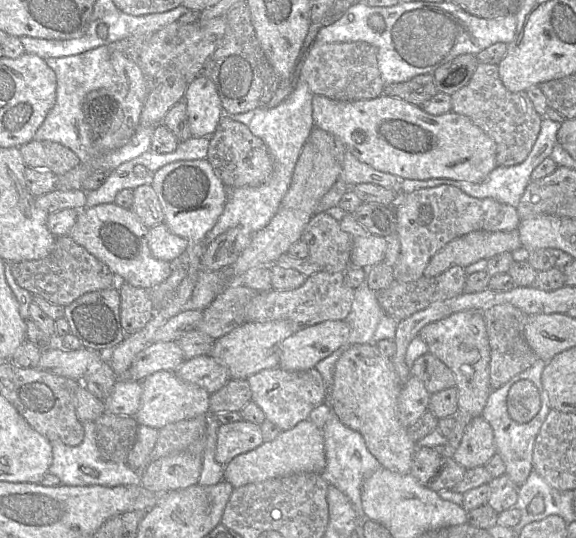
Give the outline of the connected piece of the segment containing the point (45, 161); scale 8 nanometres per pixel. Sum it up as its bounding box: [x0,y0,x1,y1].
[19,140,81,176]

